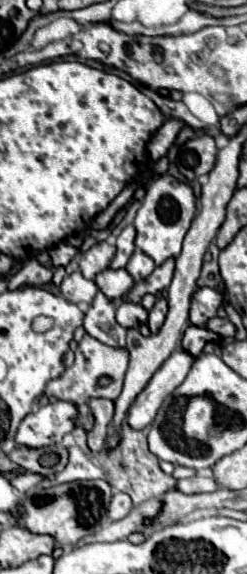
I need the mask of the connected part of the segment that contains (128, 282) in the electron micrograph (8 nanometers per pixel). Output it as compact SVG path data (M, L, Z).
M105 269L95 277L95 283L103 295L107 295L109 299L117 299L117 301L121 301L125 297L125 291L133 287L133 279L125 269L121 271Z

